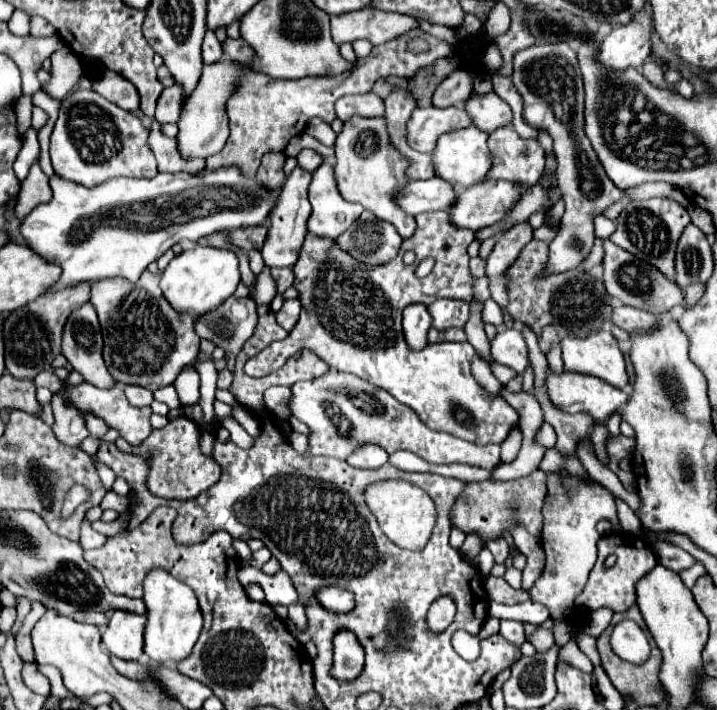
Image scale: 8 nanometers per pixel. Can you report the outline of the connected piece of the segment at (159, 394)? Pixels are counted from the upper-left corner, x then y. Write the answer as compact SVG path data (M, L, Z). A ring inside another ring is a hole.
M172 384L156 390L156 392L154 392L154 398L156 398L158 402L164 402L168 408L180 408L180 406L182 406L182 404L180 404L180 398L178 398L178 392L176 392L176 388L174 388Z

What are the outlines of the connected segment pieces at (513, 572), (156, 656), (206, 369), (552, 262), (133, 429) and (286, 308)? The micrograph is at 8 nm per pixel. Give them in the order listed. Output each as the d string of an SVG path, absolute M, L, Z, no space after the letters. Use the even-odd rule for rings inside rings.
M514 546L514 548L510 550L510 554L508 554L508 560L506 560L506 566L508 566L508 570L506 570L504 578L506 578L506 582L508 582L512 588L520 588L520 580L522 580L522 572L520 572L520 570L516 570L516 568L512 566L514 554L518 553L520 553L519 549Z
M152 570L144 580L142 600L148 608L144 630L144 654L158 664L186 660L192 654L192 648L202 630L202 612L198 608L198 600L192 588L164 570Z
M196 356L194 360L196 364L196 370L200 374L200 380L202 380L202 398L200 398L200 406L204 410L204 420L206 420L206 426L204 430L214 434L214 430L210 428L210 422L214 420L214 410L212 410L212 404L214 404L214 392L216 392L216 380L218 380L218 368L216 368L216 360L212 356L200 360Z
M534 44L530 48L524 48L516 52L514 56L514 74L512 82L516 90L520 92L524 100L524 120L532 128L542 128L554 138L554 154L556 154L556 178L558 188L566 202L566 212L562 216L562 228L558 236L550 242L550 260L548 260L548 272L566 272L572 268L578 268L590 254L592 242L594 242L594 224L592 218L600 214L608 204L614 200L624 198L624 192L618 190L612 180L606 176L602 164L596 160L596 154L592 152L592 146L588 144L588 138L584 136L584 88L582 88L582 76L576 60L576 50L570 44Z
M84 382L80 386L64 386L64 390L66 390L66 398L70 400L70 404L74 404L80 412L96 412L96 416L100 416L102 420L106 420L106 424L110 428L120 430L120 436L126 442L138 446L138 444L142 444L152 434L152 428L150 428L150 422L148 422L152 410L150 408L136 408L136 406L132 406L126 400L122 388L114 386L114 388L102 390L102 388L96 388L96 386L90 386L88 382ZM76 392L80 392L80 404L76 404L76 400L74 400Z
M298 298L294 300L286 300L282 310L276 312L276 322L284 328L284 330L292 330L294 324L298 322L298 316L300 316L300 310L302 310L302 302Z

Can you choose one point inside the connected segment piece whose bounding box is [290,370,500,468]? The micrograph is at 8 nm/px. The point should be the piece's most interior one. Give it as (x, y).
(323, 404)

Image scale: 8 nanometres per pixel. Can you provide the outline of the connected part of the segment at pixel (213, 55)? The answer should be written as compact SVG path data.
M208 30L204 36L204 44L202 44L202 60L204 64L216 64L222 58L222 46L216 40L216 36Z

